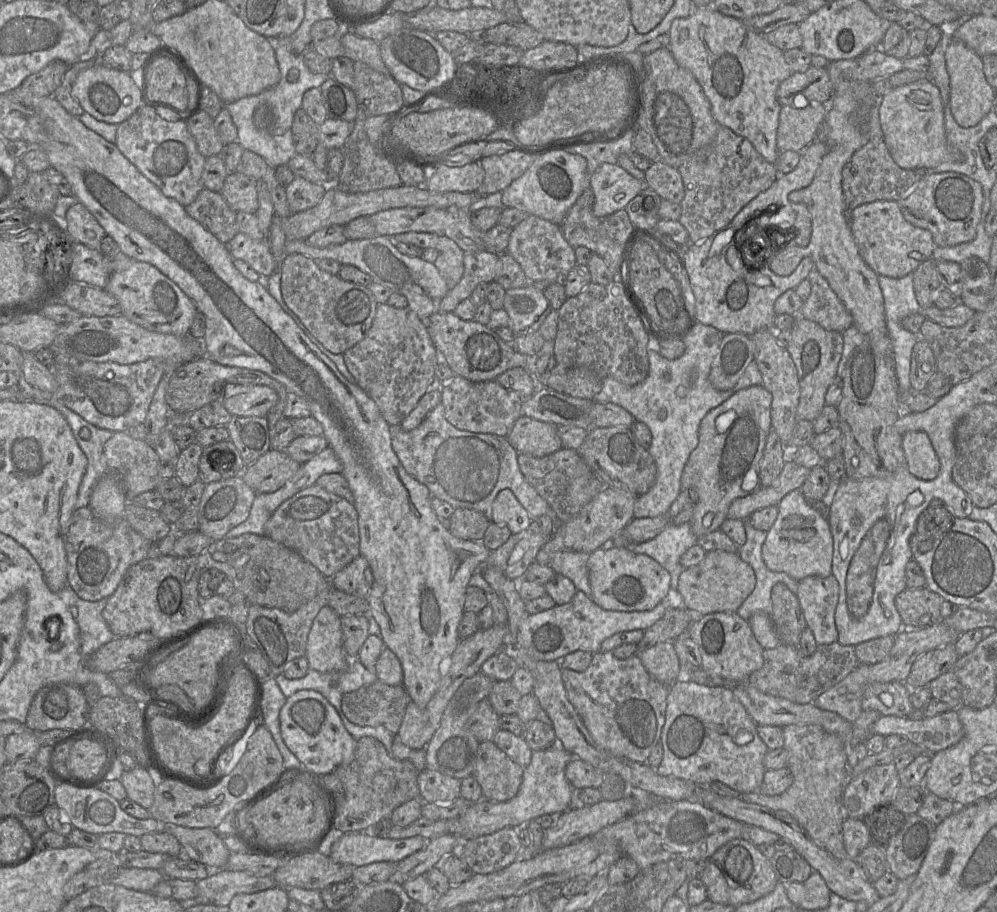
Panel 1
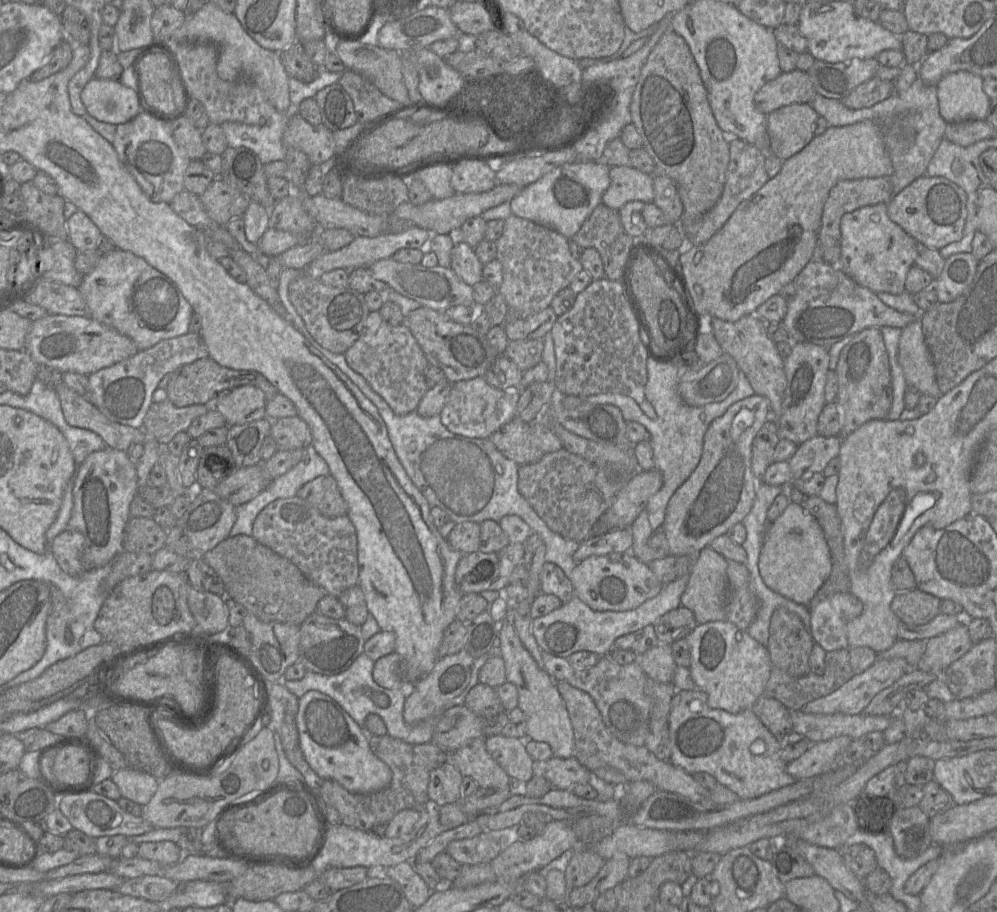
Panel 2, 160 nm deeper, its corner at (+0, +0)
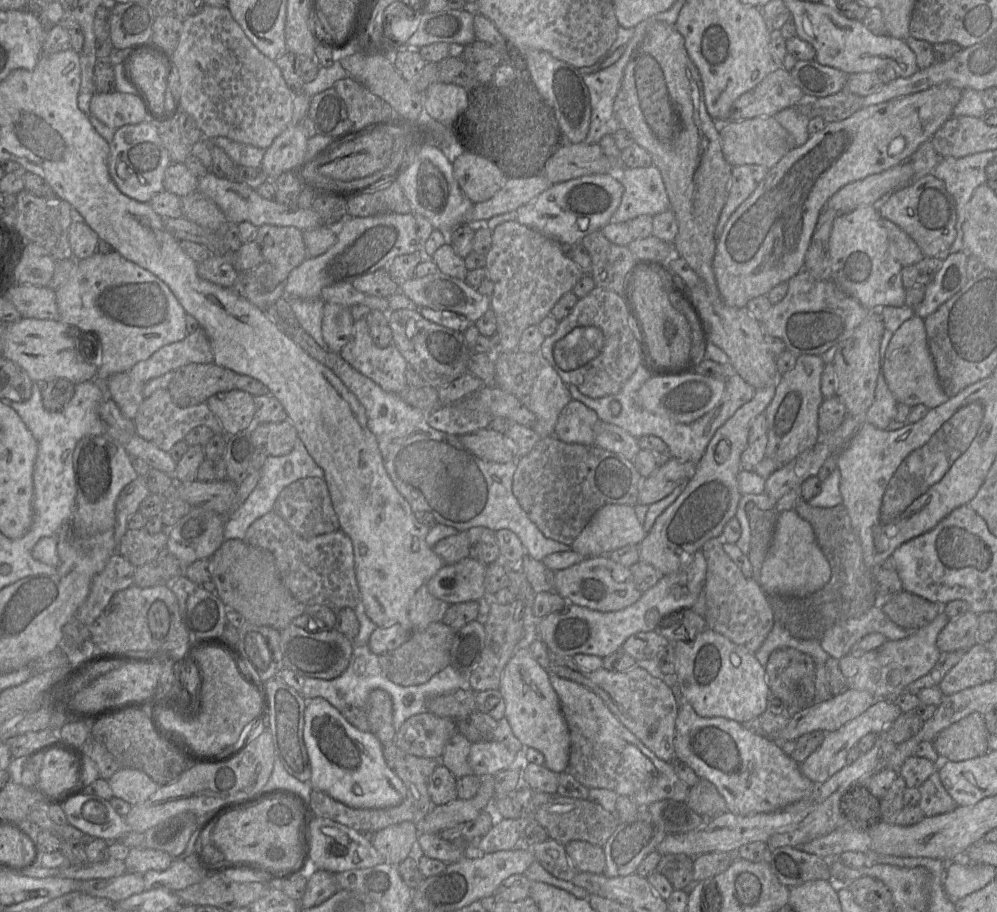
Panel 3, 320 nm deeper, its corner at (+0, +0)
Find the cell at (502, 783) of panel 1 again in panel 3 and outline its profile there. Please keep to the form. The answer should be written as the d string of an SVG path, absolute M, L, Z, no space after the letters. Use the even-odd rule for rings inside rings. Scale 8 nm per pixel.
M458 732L445 745L440 762L457 779L474 774L468 763L471 746L472 743Z

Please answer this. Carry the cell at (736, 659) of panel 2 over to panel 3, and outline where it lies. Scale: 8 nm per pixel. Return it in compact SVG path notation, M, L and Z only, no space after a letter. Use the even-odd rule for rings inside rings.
M707 628L692 641L673 642L675 667L682 697L701 717L723 717L748 725L768 706L770 695L765 667L754 653Z

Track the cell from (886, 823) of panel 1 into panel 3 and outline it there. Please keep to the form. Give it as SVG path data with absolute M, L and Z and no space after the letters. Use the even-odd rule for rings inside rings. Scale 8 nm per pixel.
M866 783L850 787L840 799L842 817L853 827L869 831L883 821L880 800L875 797Z

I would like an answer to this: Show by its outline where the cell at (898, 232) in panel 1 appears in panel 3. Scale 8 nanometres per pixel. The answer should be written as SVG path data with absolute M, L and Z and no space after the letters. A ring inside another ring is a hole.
M863 206L837 216L829 248L831 279L848 295L870 311L878 311L884 306L905 305L907 289L902 282L903 266L891 254L878 206Z

